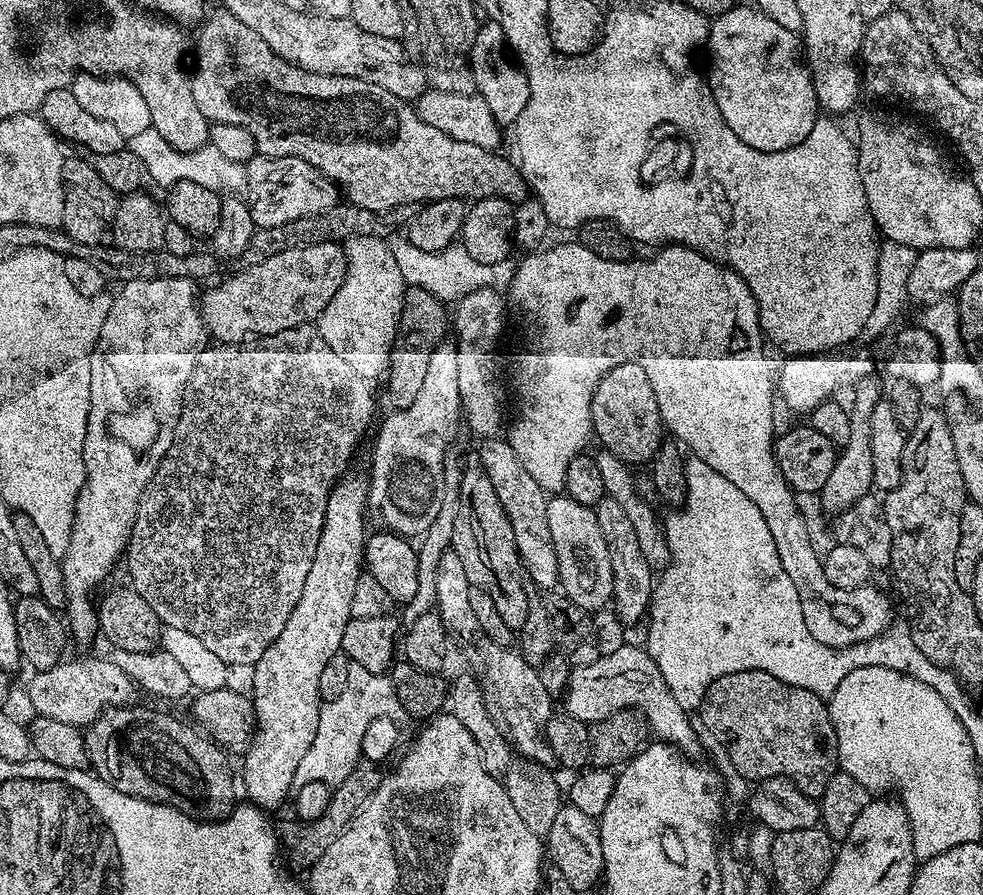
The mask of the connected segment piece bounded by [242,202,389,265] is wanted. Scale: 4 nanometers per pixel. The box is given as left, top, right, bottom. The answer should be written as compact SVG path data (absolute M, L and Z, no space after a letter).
M338 202L333 208L327 208L321 212L311 212L309 216L302 218L294 218L294 222L282 222L282 226L257 228L242 260L245 265L257 264L260 260L270 258L270 254L278 254L282 250L290 250L294 246L346 242L352 236L387 237L389 235L388 224L384 220L387 219L379 212L371 212L357 204Z

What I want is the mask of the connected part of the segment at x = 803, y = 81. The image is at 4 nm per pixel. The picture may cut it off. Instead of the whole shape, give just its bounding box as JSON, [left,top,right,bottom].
[706,6,816,152]

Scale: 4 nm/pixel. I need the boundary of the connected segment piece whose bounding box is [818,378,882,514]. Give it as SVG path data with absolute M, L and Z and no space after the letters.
M869 378L855 385L851 393L850 403L850 442L839 449L834 470L830 470L830 478L826 478L826 486L818 493L818 500L824 503L824 508L831 514L845 512L858 498L869 495L872 488L872 459L870 458L870 414L874 414L874 406L882 398L882 388L875 384L875 379Z

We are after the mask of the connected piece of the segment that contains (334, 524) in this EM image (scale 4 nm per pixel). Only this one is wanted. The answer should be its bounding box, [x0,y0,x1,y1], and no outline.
[242,474,368,810]

